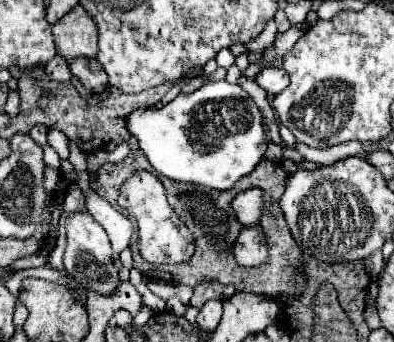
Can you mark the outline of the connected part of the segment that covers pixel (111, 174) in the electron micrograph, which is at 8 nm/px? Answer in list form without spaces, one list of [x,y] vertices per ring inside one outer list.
[[[131,151],[123,161],[119,163],[105,163],[95,171],[95,191],[99,197],[103,197],[107,203],[111,203],[119,212],[124,212],[117,203],[117,195],[121,189],[121,183],[129,179],[135,171],[147,169],[151,171],[151,163],[147,157],[143,157],[143,151]]]

